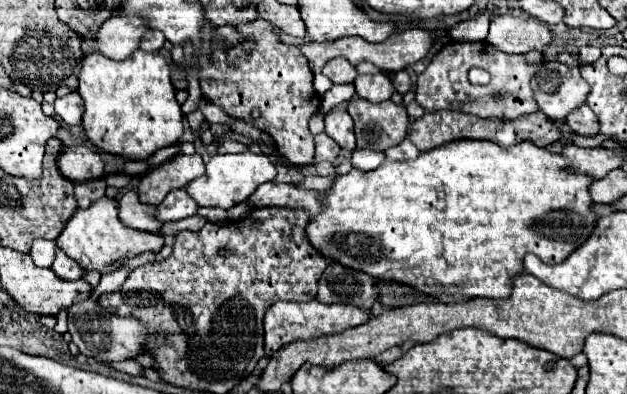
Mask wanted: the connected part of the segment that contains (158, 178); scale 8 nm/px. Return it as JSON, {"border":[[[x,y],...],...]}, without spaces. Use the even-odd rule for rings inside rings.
{"border":[[[177,154],[171,160],[151,168],[141,176],[137,188],[139,200],[143,200],[143,204],[157,206],[171,190],[187,186],[191,180],[203,176],[203,172],[205,172],[205,164],[201,154],[193,154],[193,156]]]}

